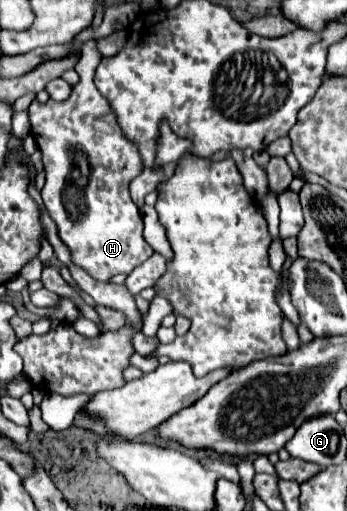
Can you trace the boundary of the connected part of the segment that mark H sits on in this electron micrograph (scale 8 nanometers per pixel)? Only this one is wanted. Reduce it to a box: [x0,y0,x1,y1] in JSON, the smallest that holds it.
[29,40,153,282]

